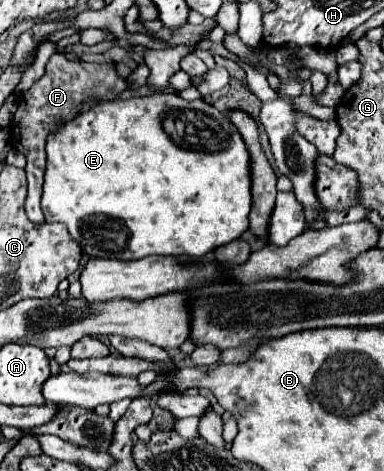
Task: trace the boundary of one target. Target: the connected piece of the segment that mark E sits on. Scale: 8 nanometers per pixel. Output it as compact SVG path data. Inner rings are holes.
M152 93L146 97L118 99L118 101L94 105L92 109L80 113L70 123L60 125L60 129L48 137L46 153L48 153L48 163L46 163L46 179L44 179L44 195L42 195L44 217L48 223L64 223L70 235L82 247L82 253L86 257L106 257L106 259L126 259L126 261L142 259L148 255L204 257L216 247L238 239L248 229L248 213L252 207L250 153L240 137L240 131L228 119L228 115L224 115L214 105L208 105L202 99L190 103L180 99L178 93Z

